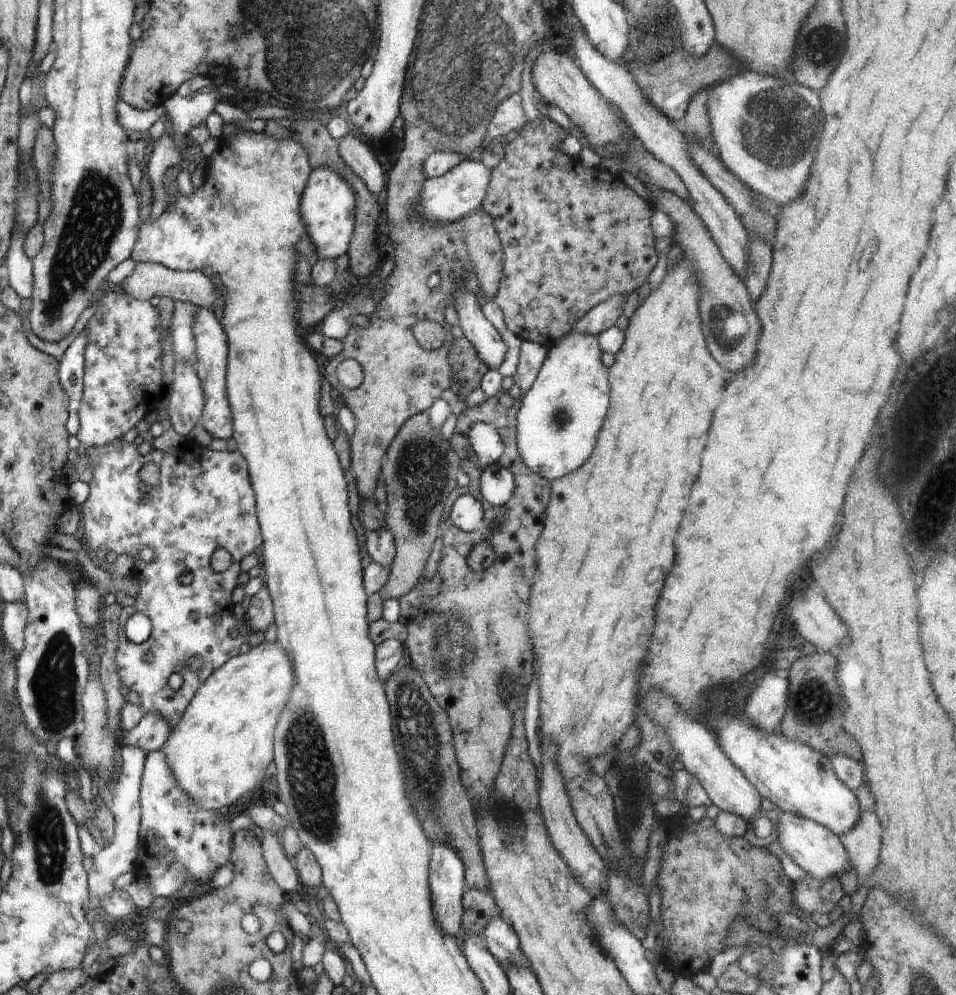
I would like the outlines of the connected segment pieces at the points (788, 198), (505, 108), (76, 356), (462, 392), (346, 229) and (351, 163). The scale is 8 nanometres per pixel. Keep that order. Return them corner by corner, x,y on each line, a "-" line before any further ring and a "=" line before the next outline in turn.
747,69
709,89
711,134
726,168
751,192
774,200
779,210
800,198
824,126
818,96
795,80
=
520,92
517,94
510,94
508,98
502,100
487,129
487,141
502,136
511,136
518,132
526,125
526,116
522,110
522,102
=
88,328
80,331
64,355
59,359
60,383
70,399
71,418
68,418
68,433
77,435
79,430
78,410
83,396
84,352
88,346
=
464,336
453,338
448,348
448,361
452,366
452,386
449,389
462,400
476,388
481,388
482,378
490,370
490,366
478,358
472,342
=
318,166
311,171
308,184
302,192
302,200
300,200
300,216
302,216
302,222
306,226
310,242
317,248
316,256
318,258
332,260
332,258
337,259
340,256
347,255
356,226
356,194
354,194
352,186
336,170
326,168
326,166
=
352,134
345,135
338,140
338,155
372,194
380,194
387,185
386,174
364,139
359,140

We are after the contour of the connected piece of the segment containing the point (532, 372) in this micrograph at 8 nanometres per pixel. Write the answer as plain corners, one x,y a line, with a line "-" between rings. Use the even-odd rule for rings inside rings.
522,341
520,362
513,376
515,389
526,394
532,387
536,376
546,360
548,348
531,341

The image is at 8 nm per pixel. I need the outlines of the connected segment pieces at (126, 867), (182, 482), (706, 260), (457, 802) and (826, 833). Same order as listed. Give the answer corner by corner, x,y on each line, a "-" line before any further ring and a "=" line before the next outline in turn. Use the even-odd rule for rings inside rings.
122,745
120,757
121,765
120,776
116,782
116,788
112,792
110,811
114,815
114,838
108,846
93,856
93,866
89,870
88,883
91,888
91,902
95,910
100,910
100,902
114,890
114,880
118,876
133,872
133,865
137,858
137,846
139,842
141,807
140,807
140,788
141,778
145,766
146,752
138,746
=
190,436
186,437
181,446
168,452
152,449
144,456
138,452
138,446
139,441
128,443
121,437
110,444
87,449
86,456
92,464
92,480
89,483
90,496
80,510
81,517
84,518
83,538
86,539
86,548
89,551
96,552
103,547
108,552
113,551
117,555
126,554
135,560
132,577
140,587
132,609
122,607
120,613
118,625
120,644
115,661
118,677
125,689
138,693
141,698
140,707
144,712
160,714
162,718
168,720
170,728
174,728
182,718
184,710
187,710
192,702
198,688
219,670
220,666
247,647
251,635
250,624
246,616
241,619
235,617
232,593
237,586
241,561
253,553
259,553
263,539
257,520
248,466
239,451
218,452
208,448
209,446
194,443
-
147,462
154,462
160,470
158,487
148,486
139,479
139,470
-
147,546
156,552
154,560
150,563
145,563
139,557
140,551
-
219,548
228,550
232,555
232,566
222,573
214,572
210,562
212,555
-
178,551
184,553
183,562
177,562
173,558
174,553
-
182,574
190,574
194,580
190,584
182,584
180,582
-
131,611
146,614
152,622
150,638
142,644
132,643
125,636
125,623
-
214,614
220,616
216,624
212,618
-
147,652
152,653
151,661
144,659
-
190,658
196,658
200,662
198,670
190,668
-
178,666
182,667
179,671
176,670
-
174,673
181,674
184,678
184,684
178,692
172,690
168,684
170,676
=
651,188
651,190
654,201
650,204
653,205
653,209
670,216
683,255
692,262
692,270
698,274
700,315
704,324
702,334
706,336
706,346
710,354
714,356
716,362
724,364
724,368
728,368
730,372
738,372
746,368
756,356
756,342
760,338
760,320
756,316
754,303
750,300
744,281
734,274
730,264
724,260
718,246
702,224
702,220
692,212
688,201
660,188
=
405,662
401,663
388,676
386,683
384,683
384,689
388,704
390,704
390,712
392,712
394,746
396,746
396,754
398,754
400,766
404,772
404,784
406,784
404,790
406,790
408,802
414,806
414,812
416,812
426,836
432,840
432,843
450,844
456,850
466,872
467,888
488,891
488,878
482,860
477,817
475,816
476,807
461,783
461,769
456,759
453,732
445,708
438,706
438,702
430,693
428,684
424,682
422,674
414,666
=
781,811
778,814
778,841
784,853
814,878
839,877
848,872
851,861
838,835
808,818

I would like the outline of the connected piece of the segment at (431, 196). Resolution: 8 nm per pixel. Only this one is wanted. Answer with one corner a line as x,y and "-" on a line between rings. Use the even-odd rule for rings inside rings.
467,159
456,164
443,176
427,178
420,190
416,214
420,214
420,218
424,218
424,220
442,222
442,224
456,222
464,216
468,216
470,212
476,211
483,204
488,182
490,182
490,174
491,170
486,168
481,160

